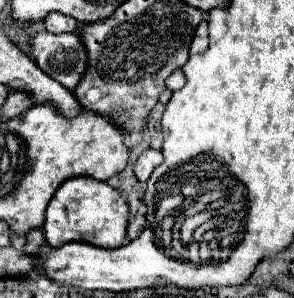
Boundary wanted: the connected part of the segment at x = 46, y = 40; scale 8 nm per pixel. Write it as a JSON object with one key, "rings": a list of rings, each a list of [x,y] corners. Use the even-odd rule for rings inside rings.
{"rings":[[[78,30],[68,34],[40,32],[30,40],[30,44],[36,64],[46,74],[56,78],[68,90],[78,86],[88,64],[88,52]]]}

